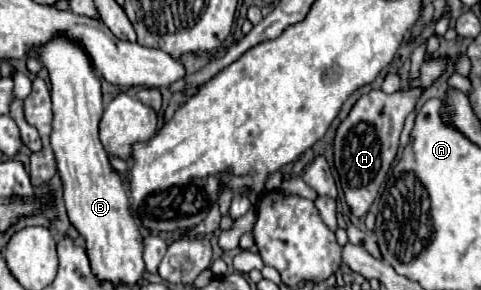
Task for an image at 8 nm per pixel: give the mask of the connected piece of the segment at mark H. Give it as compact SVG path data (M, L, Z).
M407 88L395 94L385 94L383 90L371 90L369 94L361 96L349 116L341 122L335 136L335 168L341 176L341 186L345 192L345 200L355 216L365 216L367 208L373 204L379 186L383 184L391 162L397 156L399 148L399 134L403 122L409 112L413 112L417 98L421 96L423 88Z

